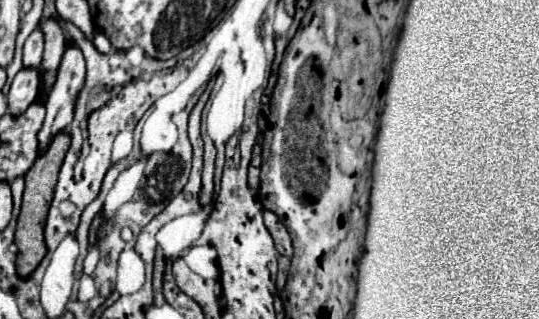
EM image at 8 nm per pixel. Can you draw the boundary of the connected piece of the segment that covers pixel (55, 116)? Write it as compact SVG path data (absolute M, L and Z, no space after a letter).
M67 46L65 50L65 56L63 56L63 62L61 62L61 68L59 68L59 74L57 74L57 82L49 94L49 100L45 104L45 120L43 120L43 126L41 126L41 132L37 134L37 142L39 142L39 148L37 148L37 156L43 156L51 144L51 140L59 134L59 132L65 132L67 126L71 124L73 120L73 104L75 104L75 98L77 98L77 92L83 88L83 82L85 82L85 60L83 60L83 54L77 46Z

